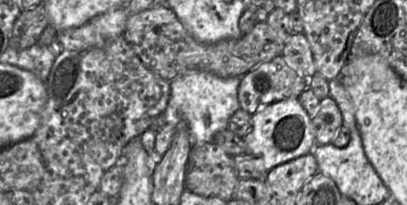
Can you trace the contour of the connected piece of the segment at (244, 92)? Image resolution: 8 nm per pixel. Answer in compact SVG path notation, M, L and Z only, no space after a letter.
M281 55L270 61L263 62L241 77L238 88L238 100L240 108L250 115L271 103L278 102L290 97L297 97L308 88L307 80L287 59Z

